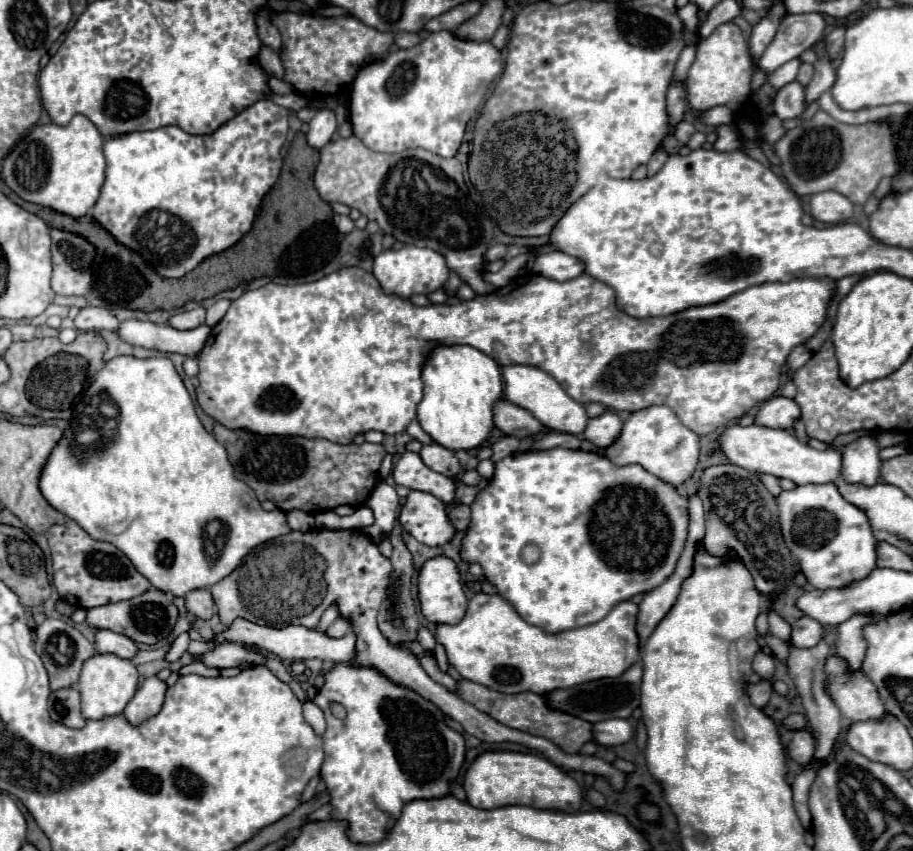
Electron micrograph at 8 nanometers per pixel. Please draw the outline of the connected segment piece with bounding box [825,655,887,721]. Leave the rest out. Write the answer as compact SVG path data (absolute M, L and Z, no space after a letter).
M829 657L825 671L829 673L827 691L837 703L839 711L851 721L879 721L887 715L877 687L869 683L865 673L847 675L845 663L839 657Z

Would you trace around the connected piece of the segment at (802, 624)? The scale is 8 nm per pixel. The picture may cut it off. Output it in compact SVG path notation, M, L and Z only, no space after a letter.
M801 617L797 619L793 625L793 631L791 631L791 645L793 647L815 647L819 643L819 639L823 637L823 625L817 623L815 619L809 619L809 617Z

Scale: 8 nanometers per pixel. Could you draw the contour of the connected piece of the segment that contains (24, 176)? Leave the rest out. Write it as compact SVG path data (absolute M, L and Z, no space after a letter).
M75 115L69 125L37 125L25 135L3 161L3 181L21 199L51 207L53 211L83 217L99 199L105 181L103 135L83 115Z

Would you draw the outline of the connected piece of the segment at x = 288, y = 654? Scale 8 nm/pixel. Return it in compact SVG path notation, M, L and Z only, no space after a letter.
M235 619L225 631L215 635L213 643L215 645L221 645L221 643L255 645L261 651L269 651L281 659L291 659L291 661L305 661L311 657L319 657L327 665L351 661L355 655L355 635L353 633L347 633L341 639L331 639L323 633L317 633L315 629L305 629L305 627L297 627L297 625L287 625L283 629L275 629L275 627L261 627L261 625L255 625L255 623L245 621L245 619Z

